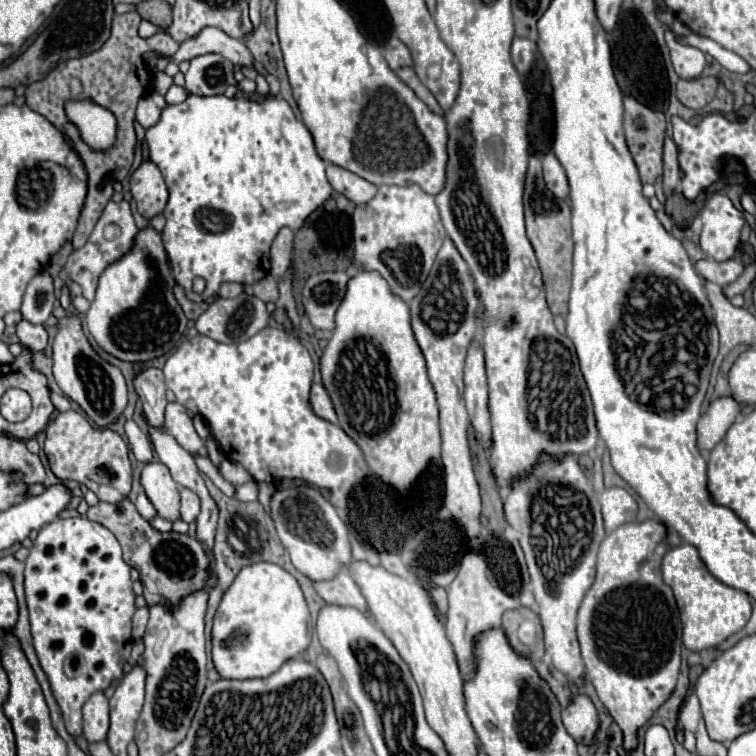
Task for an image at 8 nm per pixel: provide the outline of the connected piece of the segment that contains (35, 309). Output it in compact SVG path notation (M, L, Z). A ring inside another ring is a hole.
M43 270L27 286L21 306L23 318L29 320L31 324L45 324L53 312L53 304L55 304L53 276L47 270Z

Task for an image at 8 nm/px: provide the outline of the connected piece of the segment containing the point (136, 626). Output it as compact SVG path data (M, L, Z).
M147 606L137 608L137 610L135 610L135 616L133 616L133 630L131 630L133 640L141 640L141 638L143 638L147 620L149 620L149 608L147 608Z

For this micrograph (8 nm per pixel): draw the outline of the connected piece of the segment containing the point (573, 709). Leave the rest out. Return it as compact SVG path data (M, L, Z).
M571 694L567 708L561 710L561 716L567 732L575 738L575 742L585 746L593 744L601 720L597 708L587 694Z

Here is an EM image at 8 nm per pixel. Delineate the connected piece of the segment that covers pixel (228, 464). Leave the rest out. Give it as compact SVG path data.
M225 460L221 466L219 466L219 472L225 480L229 480L233 486L239 486L239 484L245 484L249 480L253 480L253 476L239 464L239 462L231 462L231 460Z

